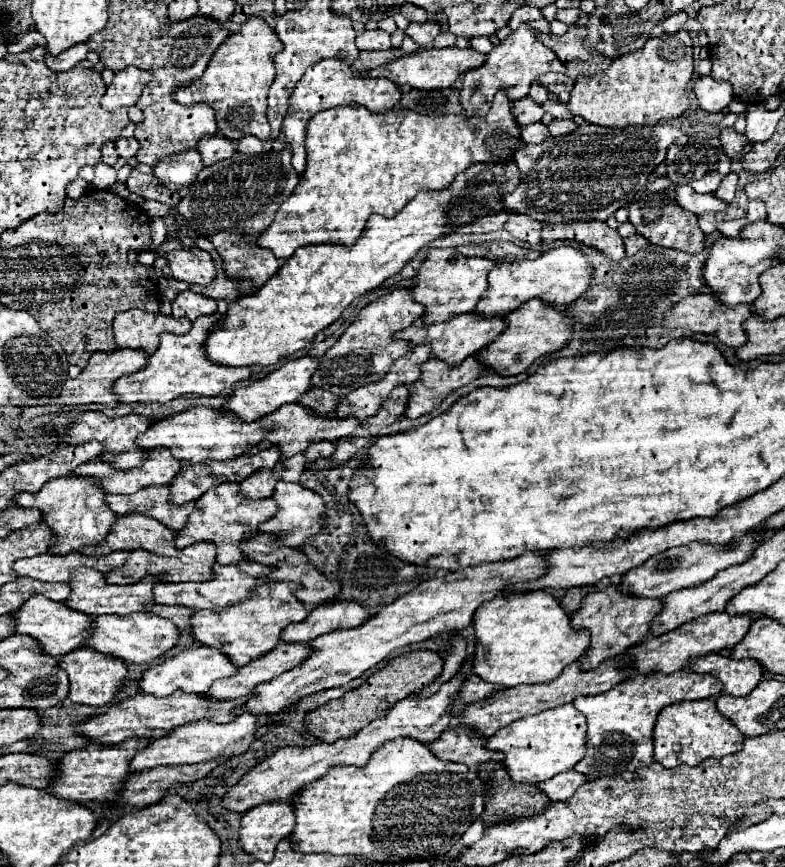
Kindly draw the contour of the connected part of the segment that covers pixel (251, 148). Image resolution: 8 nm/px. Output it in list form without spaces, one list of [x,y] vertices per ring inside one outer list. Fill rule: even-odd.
[[[244,136],[242,140],[236,142],[238,152],[270,152],[270,150],[282,150],[284,142],[282,140],[260,140],[256,136]]]

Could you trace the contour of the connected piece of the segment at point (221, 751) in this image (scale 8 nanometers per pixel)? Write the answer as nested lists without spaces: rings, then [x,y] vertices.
[[[242,714],[234,722],[228,724],[214,724],[208,720],[198,720],[196,724],[184,724],[180,728],[174,728],[170,736],[162,736],[158,740],[152,740],[142,752],[138,752],[130,760],[130,770],[138,772],[144,768],[156,768],[156,766],[180,766],[180,764],[198,764],[216,756],[238,756],[250,748],[250,744],[256,740],[256,718],[252,714]]]

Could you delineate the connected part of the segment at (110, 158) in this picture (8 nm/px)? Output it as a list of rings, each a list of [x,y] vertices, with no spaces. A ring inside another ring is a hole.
[[[106,140],[102,144],[102,162],[114,166],[114,162],[118,160],[118,154],[116,154],[116,144],[112,140]]]

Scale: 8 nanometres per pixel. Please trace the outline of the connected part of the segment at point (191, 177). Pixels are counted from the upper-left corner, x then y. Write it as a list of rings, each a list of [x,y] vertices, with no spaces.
[[[196,150],[178,152],[176,156],[168,156],[168,160],[160,160],[154,168],[154,176],[172,192],[178,192],[192,184],[202,170],[202,160]]]

